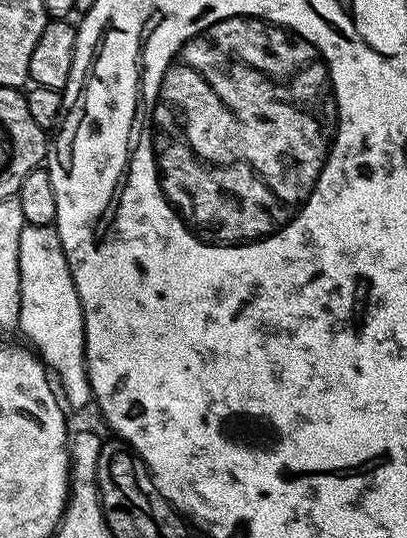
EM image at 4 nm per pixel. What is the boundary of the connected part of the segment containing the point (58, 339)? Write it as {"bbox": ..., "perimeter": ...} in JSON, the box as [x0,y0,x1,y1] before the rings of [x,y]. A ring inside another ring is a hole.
{"bbox":[17,225,92,410],"perimeter":[[[52,225],[52,226],[25,226],[24,229],[22,229],[22,231],[20,232],[20,256],[18,257],[18,271],[20,272],[20,316],[18,317],[18,325],[17,325],[17,329],[19,331],[22,330],[22,334],[24,337],[27,338],[29,343],[29,345],[32,347],[33,351],[35,354],[38,355],[39,359],[41,359],[41,361],[43,363],[45,363],[45,365],[47,367],[49,367],[49,369],[52,371],[53,374],[53,370],[54,369],[54,374],[53,377],[56,379],[57,382],[57,378],[58,377],[58,382],[60,385],[62,385],[62,390],[64,393],[66,393],[66,402],[65,405],[67,407],[69,407],[68,405],[71,406],[72,409],[74,410],[82,410],[85,408],[86,405],[91,405],[92,402],[92,395],[90,392],[90,381],[88,380],[88,376],[86,375],[86,333],[84,332],[84,316],[82,315],[82,305],[80,304],[80,296],[78,295],[78,293],[76,292],[76,284],[74,283],[74,281],[72,280],[72,272],[70,271],[70,265],[68,264],[68,260],[66,259],[66,257],[64,256],[64,248],[62,247],[62,241],[60,240],[60,236],[58,235],[58,228],[57,225]]]}

